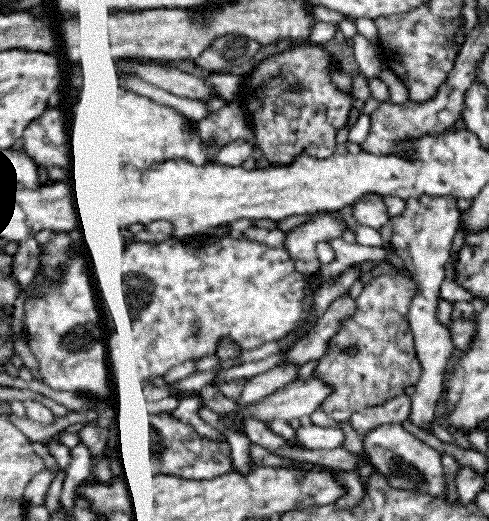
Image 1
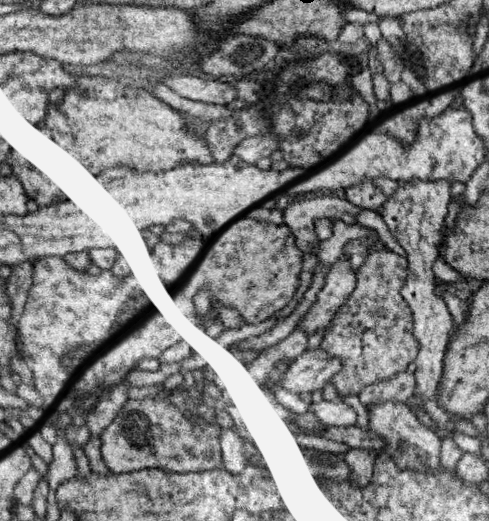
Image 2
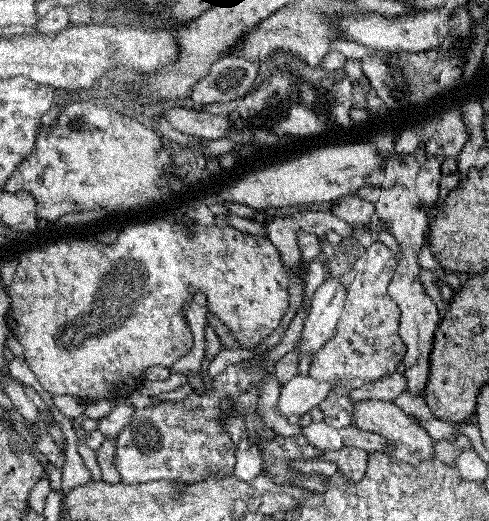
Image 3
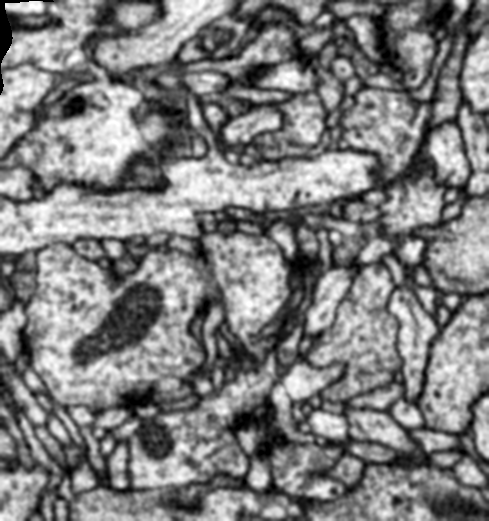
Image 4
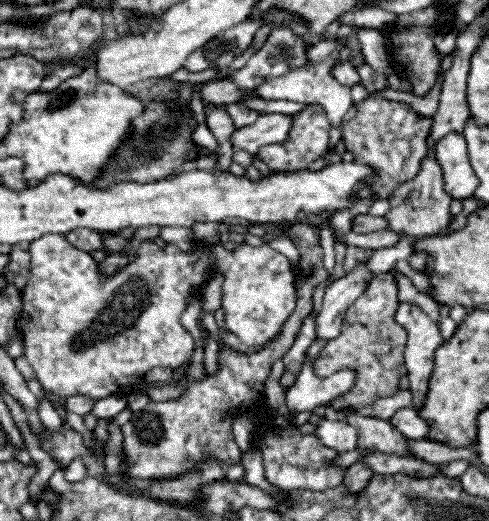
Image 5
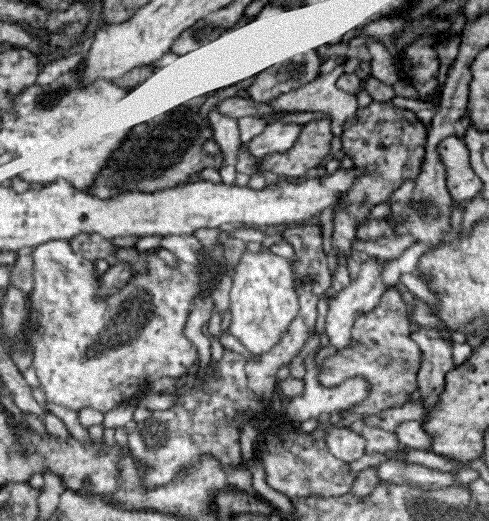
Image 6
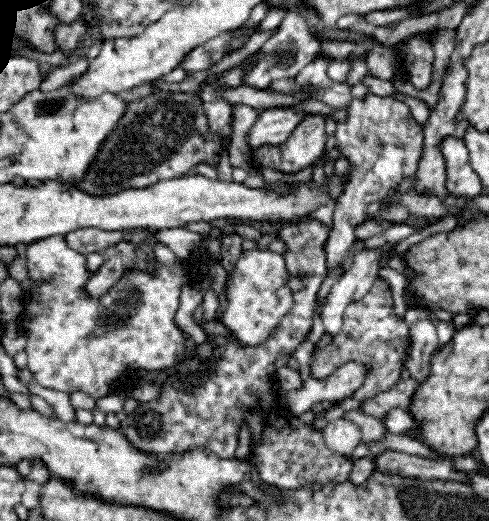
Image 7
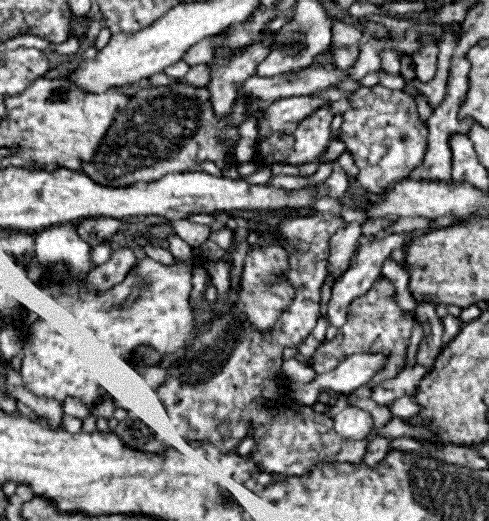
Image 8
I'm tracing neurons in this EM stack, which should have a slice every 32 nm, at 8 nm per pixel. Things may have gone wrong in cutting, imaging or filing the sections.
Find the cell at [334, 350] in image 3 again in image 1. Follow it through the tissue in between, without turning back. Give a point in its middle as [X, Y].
[372, 359]

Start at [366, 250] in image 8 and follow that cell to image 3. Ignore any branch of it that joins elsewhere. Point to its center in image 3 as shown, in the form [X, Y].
[329, 300]

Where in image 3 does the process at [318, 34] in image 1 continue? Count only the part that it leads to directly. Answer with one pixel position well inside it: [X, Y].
[334, 61]

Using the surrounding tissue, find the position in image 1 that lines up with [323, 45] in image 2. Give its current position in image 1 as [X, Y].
[299, 41]

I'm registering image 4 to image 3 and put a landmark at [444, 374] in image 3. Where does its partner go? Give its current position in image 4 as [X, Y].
[441, 386]

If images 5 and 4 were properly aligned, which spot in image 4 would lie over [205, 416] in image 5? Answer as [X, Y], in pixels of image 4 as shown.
[211, 426]

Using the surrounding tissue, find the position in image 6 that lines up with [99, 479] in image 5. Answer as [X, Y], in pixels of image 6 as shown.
[107, 492]

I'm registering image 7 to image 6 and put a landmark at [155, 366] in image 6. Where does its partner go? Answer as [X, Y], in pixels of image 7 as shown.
[148, 355]

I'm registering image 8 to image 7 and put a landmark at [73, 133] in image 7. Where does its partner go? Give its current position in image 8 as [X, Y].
[84, 121]

